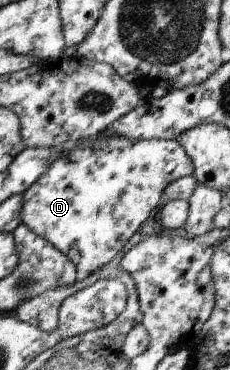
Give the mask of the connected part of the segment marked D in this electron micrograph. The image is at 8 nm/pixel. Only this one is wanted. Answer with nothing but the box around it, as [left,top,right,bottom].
[22,133,192,279]

